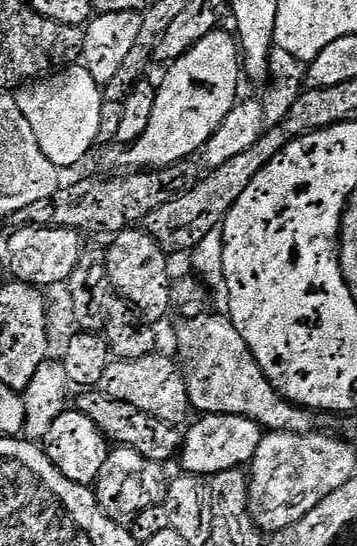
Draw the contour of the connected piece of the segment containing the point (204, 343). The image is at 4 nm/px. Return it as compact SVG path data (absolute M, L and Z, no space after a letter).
M229 316L194 317L191 321L184 322L178 329L178 349L182 352L180 365L186 378L186 390L191 410L202 415L221 413L224 417L241 417L247 422L255 421L256 424L263 425L263 430L272 433L308 435L327 428L325 426L327 418L321 412L296 405L275 391L262 368L256 363L254 356L250 354L250 349L244 343L244 339L230 322Z

